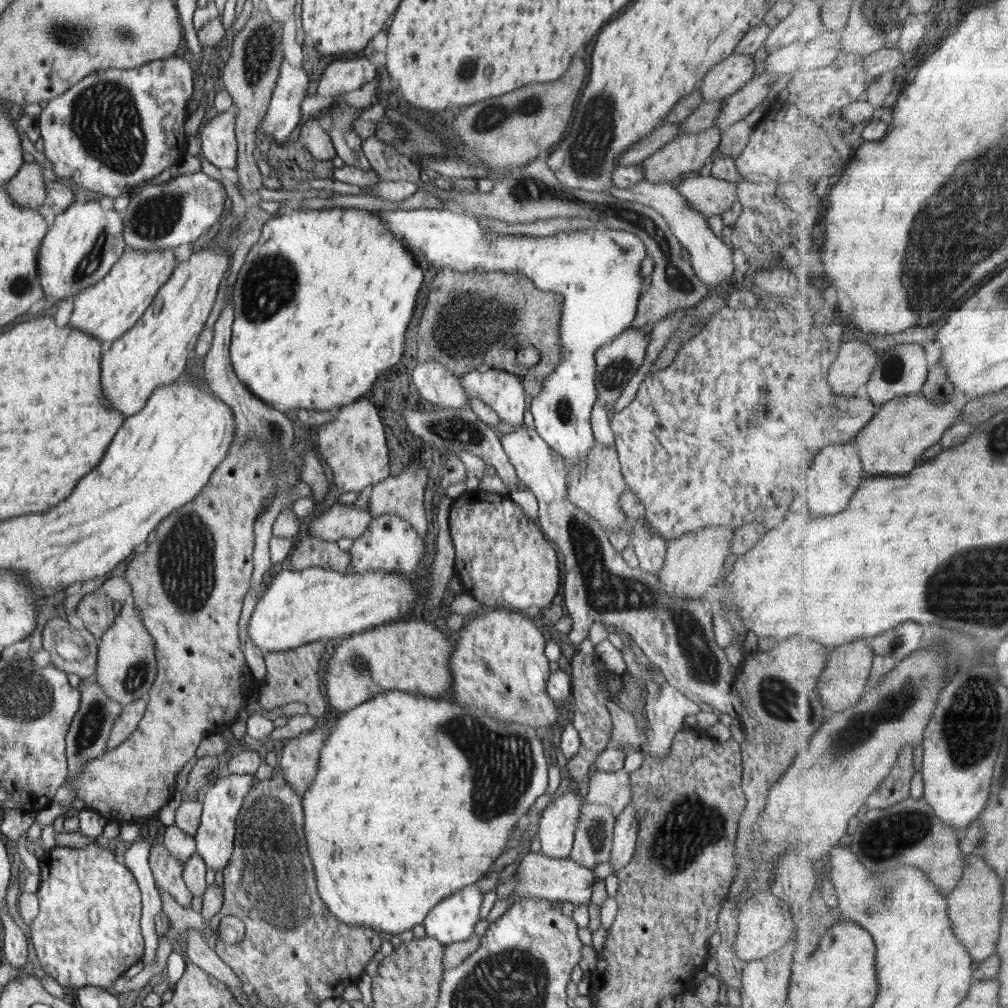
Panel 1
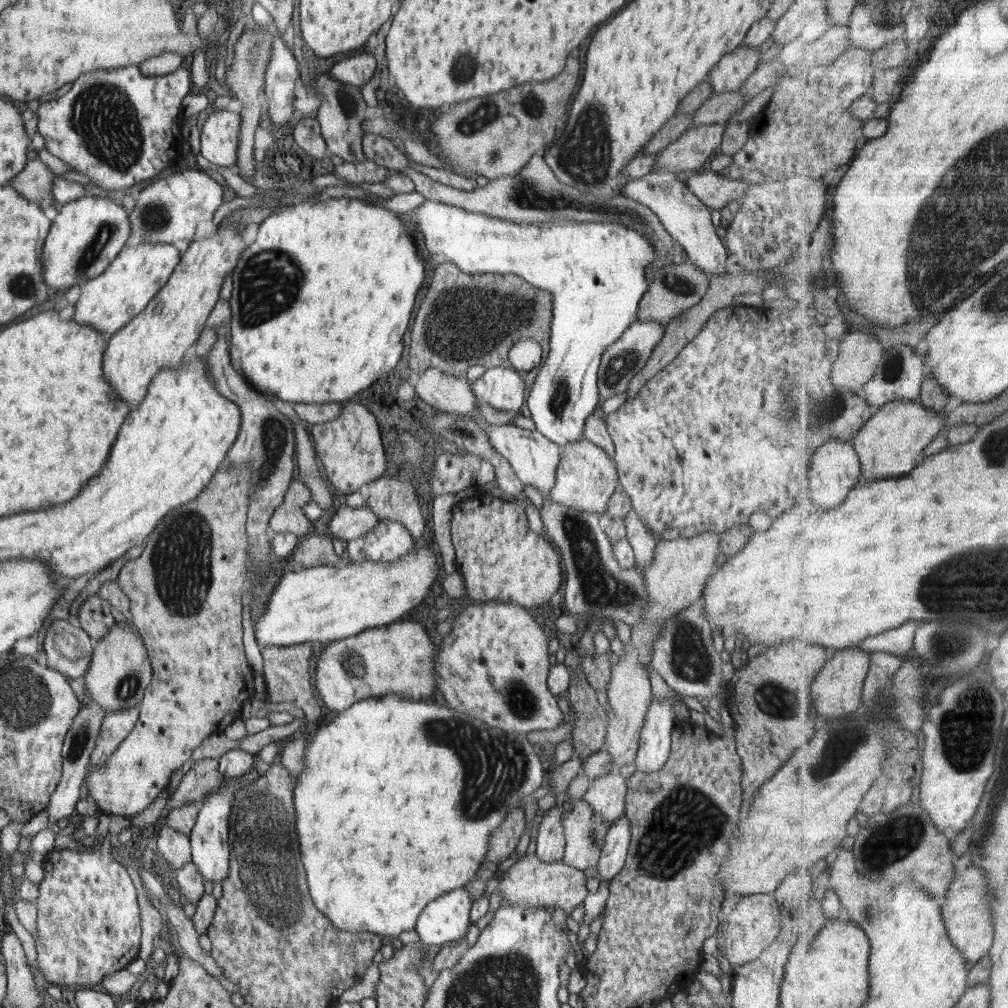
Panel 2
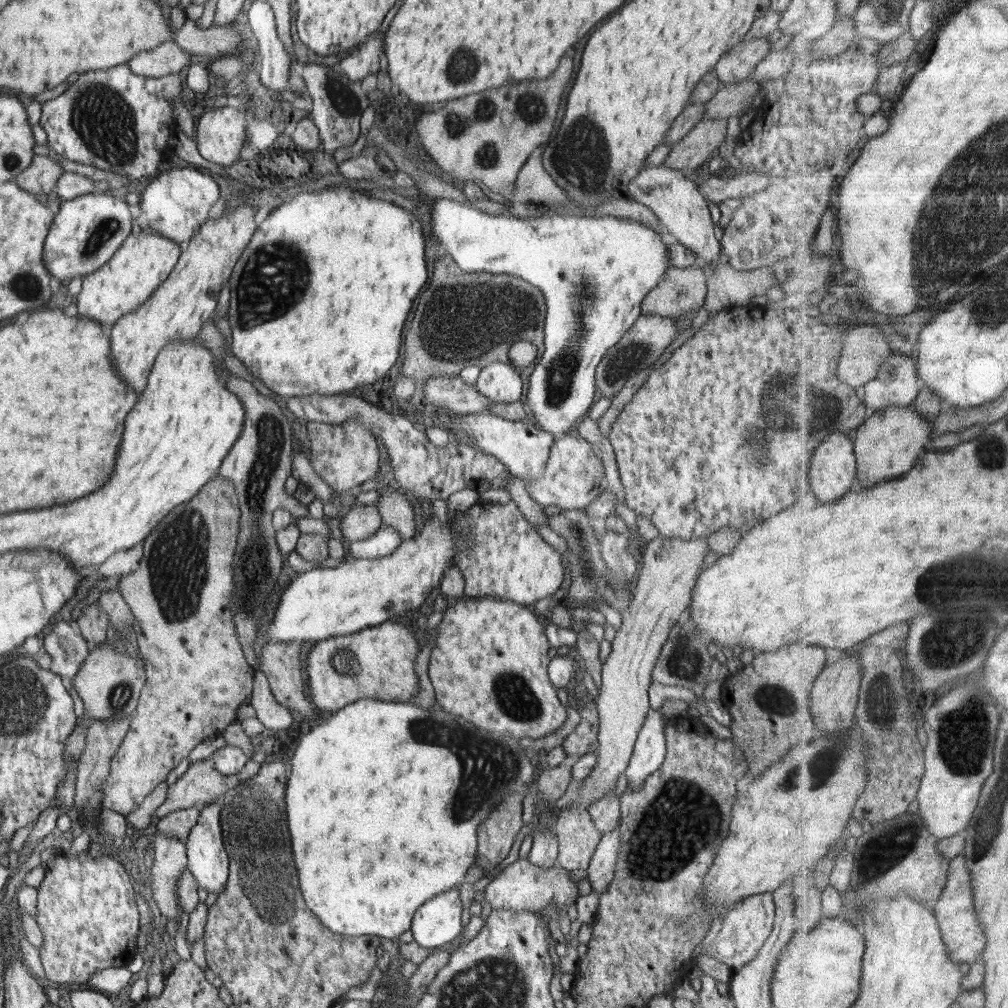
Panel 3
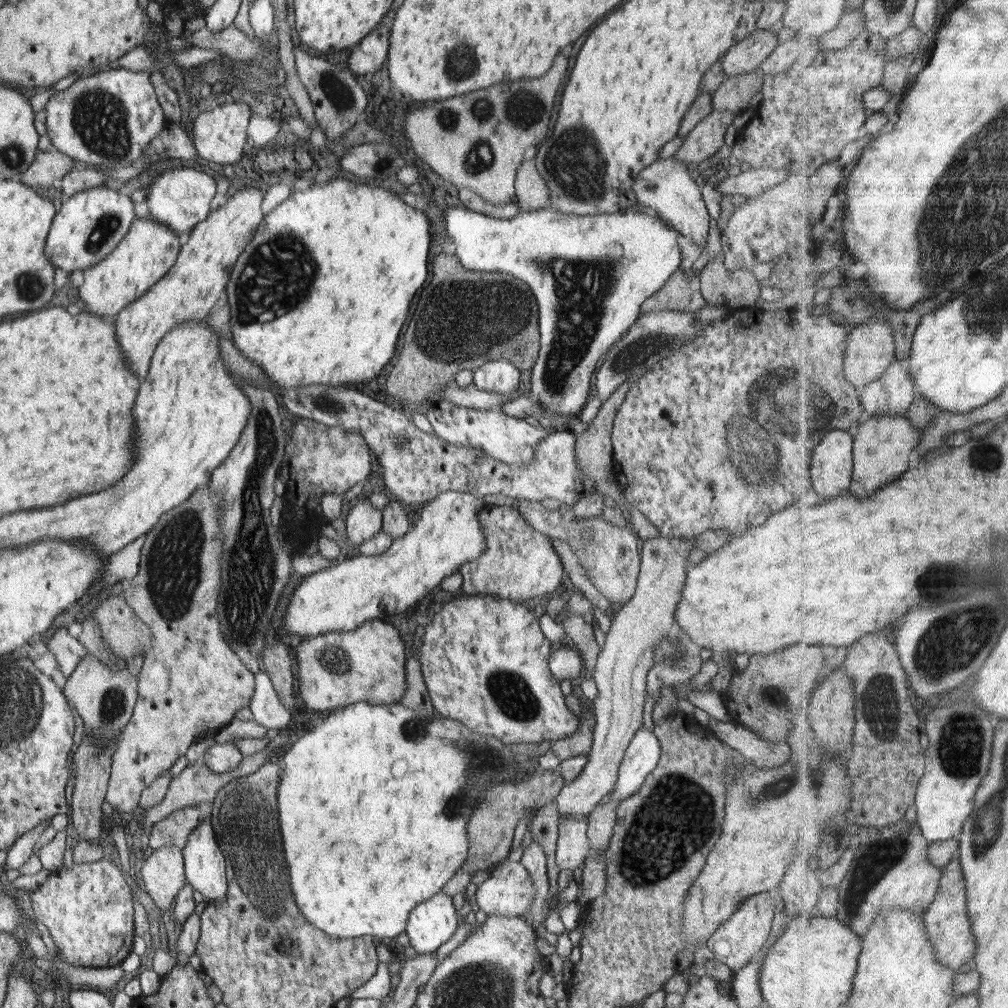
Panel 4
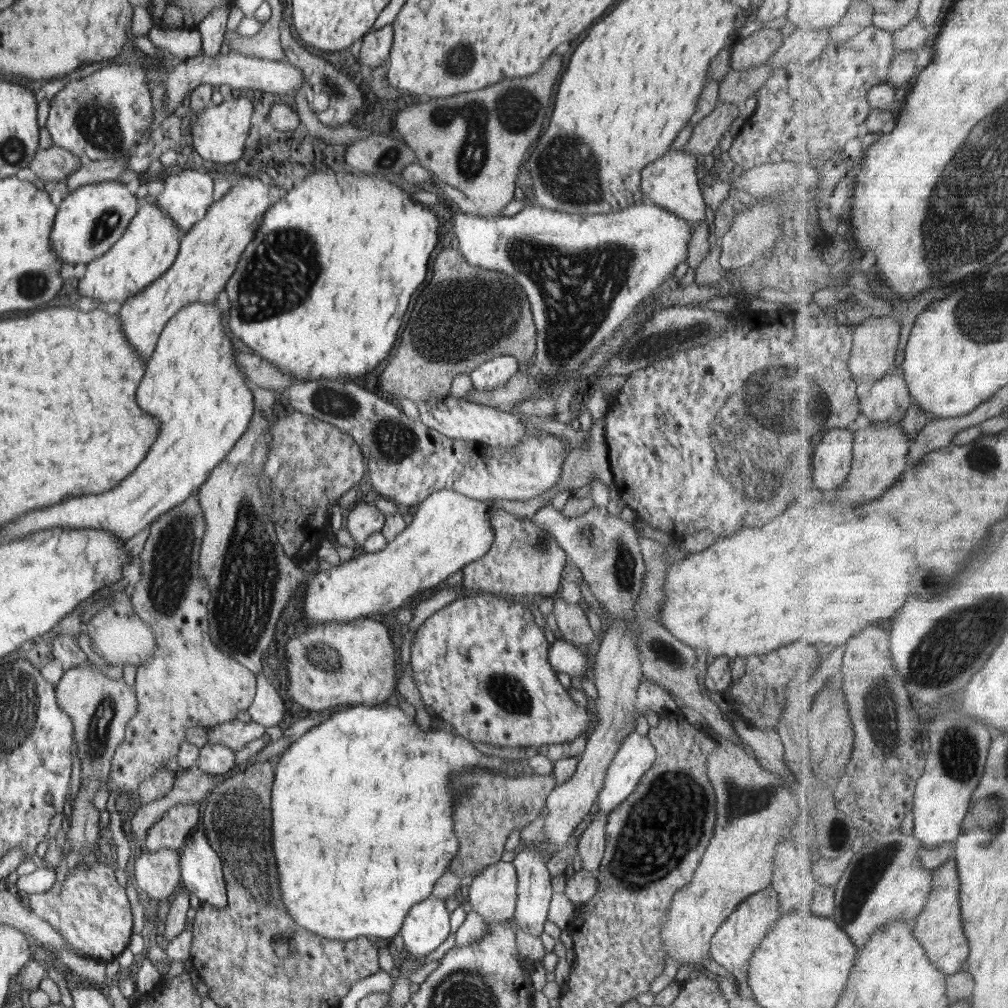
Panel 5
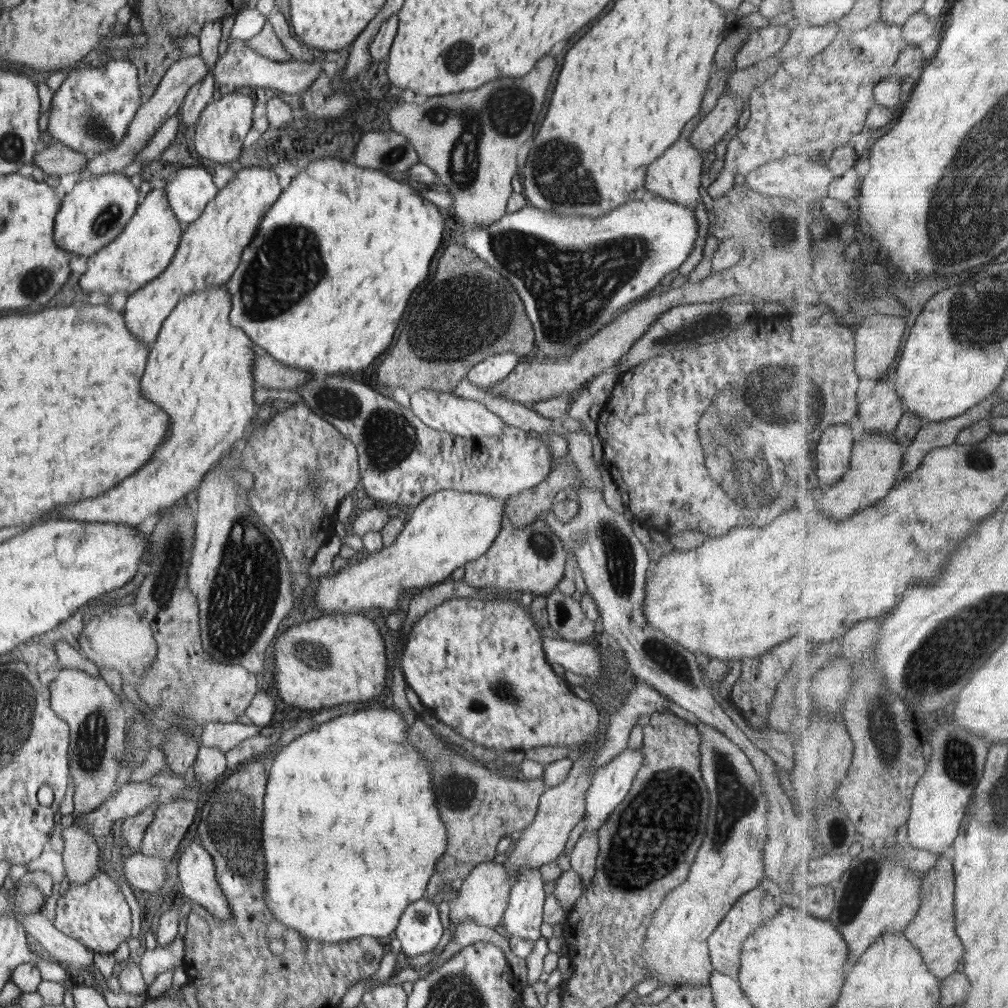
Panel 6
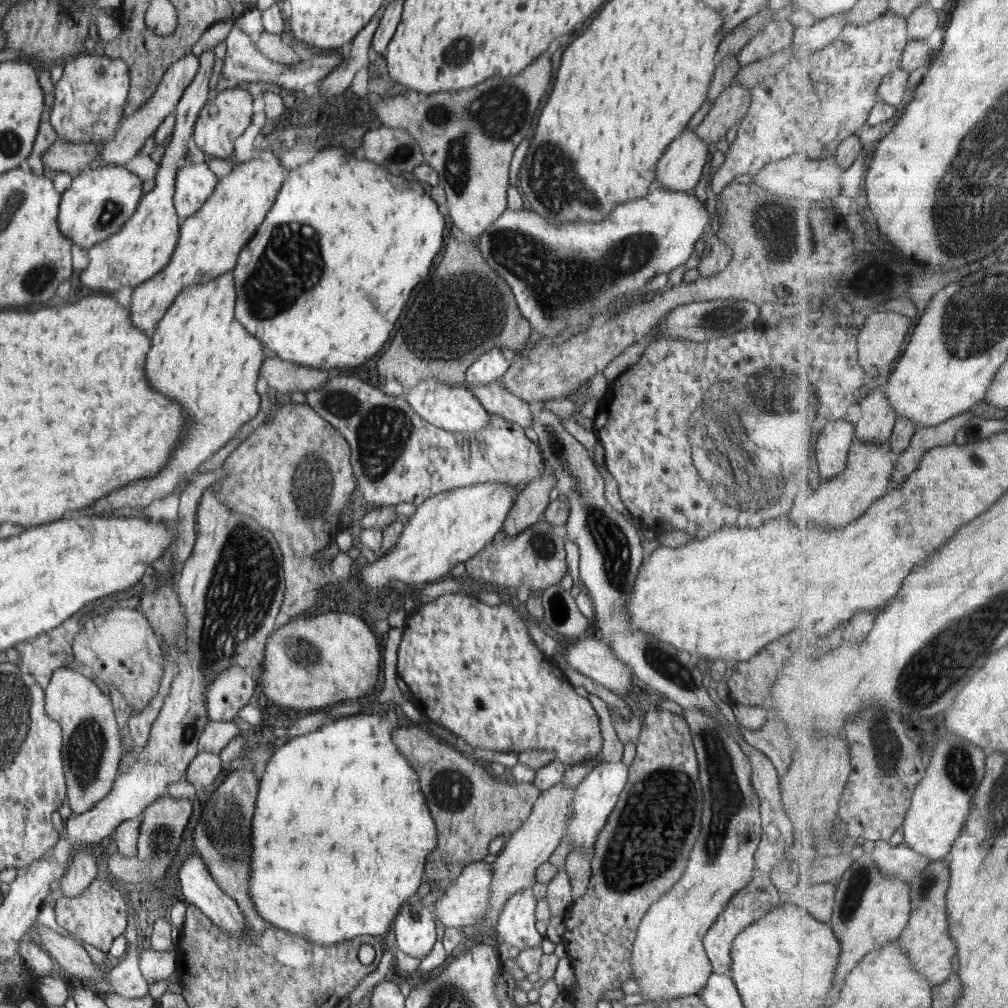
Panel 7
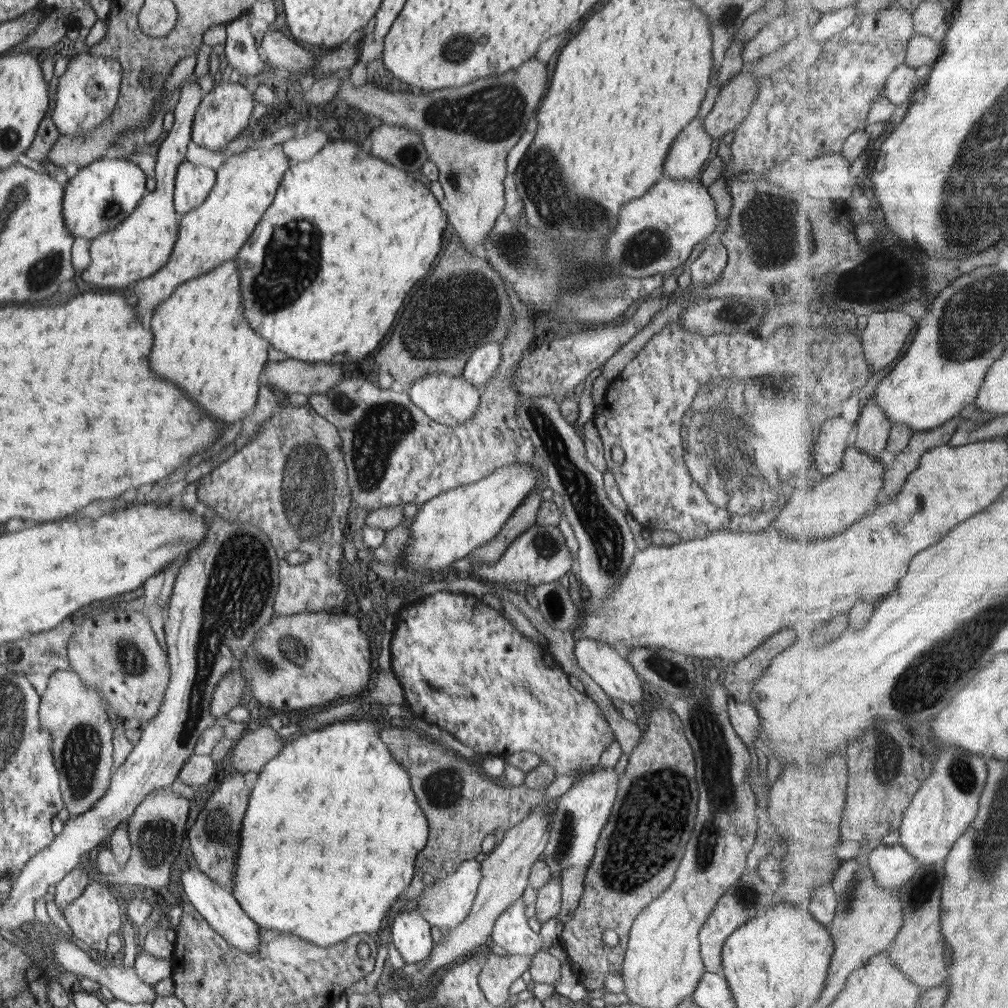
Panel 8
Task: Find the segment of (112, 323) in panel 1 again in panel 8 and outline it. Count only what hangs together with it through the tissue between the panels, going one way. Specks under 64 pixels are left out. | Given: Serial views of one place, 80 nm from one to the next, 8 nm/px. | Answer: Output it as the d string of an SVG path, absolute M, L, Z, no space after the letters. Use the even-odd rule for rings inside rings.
M185 82L181 88L178 103L172 109L175 116L174 124L165 133L157 152L154 192L147 193L132 214L116 228L92 240L90 243L91 263L81 274L84 282L101 287L125 287L152 276L168 262L178 239L180 225L180 222L176 220L176 210L173 204L175 176L177 168L186 161L193 120L202 97L200 82Z

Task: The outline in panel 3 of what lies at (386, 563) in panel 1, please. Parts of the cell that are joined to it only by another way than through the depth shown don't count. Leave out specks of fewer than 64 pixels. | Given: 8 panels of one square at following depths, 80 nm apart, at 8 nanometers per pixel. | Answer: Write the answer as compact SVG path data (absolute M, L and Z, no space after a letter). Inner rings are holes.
M382 525L372 536L351 541L349 550L354 558L372 559L390 556L402 544L403 538L393 526Z

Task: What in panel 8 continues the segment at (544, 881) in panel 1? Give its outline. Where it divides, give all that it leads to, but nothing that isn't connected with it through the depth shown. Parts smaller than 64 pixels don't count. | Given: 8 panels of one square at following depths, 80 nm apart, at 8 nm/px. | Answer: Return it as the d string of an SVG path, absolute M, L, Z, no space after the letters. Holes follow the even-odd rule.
M476 859L464 861L452 874L448 874L444 878L439 878L432 885L426 885L418 900L417 909L422 916L431 924L431 926L455 927L462 924L466 917L470 914L479 884L482 882L481 863ZM466 884L470 884L470 898L462 898L464 896L464 888Z

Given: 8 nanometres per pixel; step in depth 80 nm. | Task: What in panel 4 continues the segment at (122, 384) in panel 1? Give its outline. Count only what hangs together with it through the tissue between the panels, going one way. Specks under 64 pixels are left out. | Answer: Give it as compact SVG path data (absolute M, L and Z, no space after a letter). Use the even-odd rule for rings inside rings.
M244 188L228 198L226 205L210 213L202 223L199 223L183 240L181 250L178 254L177 262L154 286L145 292L141 298L131 302L124 307L115 317L116 340L125 356L125 362L128 362L127 368L135 375L140 382L146 378L149 373L149 363L152 360L154 351L158 343L164 338L164 335L172 331L174 327L182 323L200 323L206 320L210 310L220 298L220 294L227 288L229 274L233 266L242 255L245 247L251 242L252 237L262 223L262 202L265 194L258 188Z

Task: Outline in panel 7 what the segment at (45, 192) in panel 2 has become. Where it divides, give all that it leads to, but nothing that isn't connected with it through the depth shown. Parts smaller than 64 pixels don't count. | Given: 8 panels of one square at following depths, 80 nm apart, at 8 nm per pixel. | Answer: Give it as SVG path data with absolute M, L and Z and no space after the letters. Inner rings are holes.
M58 138L48 147L41 159L45 166L52 170L74 175L86 170L94 162L100 148L93 142L72 143Z

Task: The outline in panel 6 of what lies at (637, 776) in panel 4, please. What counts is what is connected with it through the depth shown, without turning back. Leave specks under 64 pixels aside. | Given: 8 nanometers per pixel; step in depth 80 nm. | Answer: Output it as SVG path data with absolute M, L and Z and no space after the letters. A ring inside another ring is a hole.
M626 748L610 762L595 769L592 784L586 792L586 799L584 799L586 829L582 834L592 829L599 829L606 822L608 816L626 799L639 768L643 766L644 759L645 754L642 749Z

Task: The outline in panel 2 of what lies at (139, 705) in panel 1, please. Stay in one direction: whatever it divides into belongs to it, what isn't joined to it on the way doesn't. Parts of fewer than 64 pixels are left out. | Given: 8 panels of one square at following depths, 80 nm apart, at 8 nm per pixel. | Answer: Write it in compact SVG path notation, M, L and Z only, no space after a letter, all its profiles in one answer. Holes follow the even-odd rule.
M136 705L106 715L102 727L100 727L89 766L87 766L87 774L95 766L103 765L107 758L111 758L118 745L128 737L128 734L134 729L134 725L136 725L136 720L138 720L138 710L139 706Z

